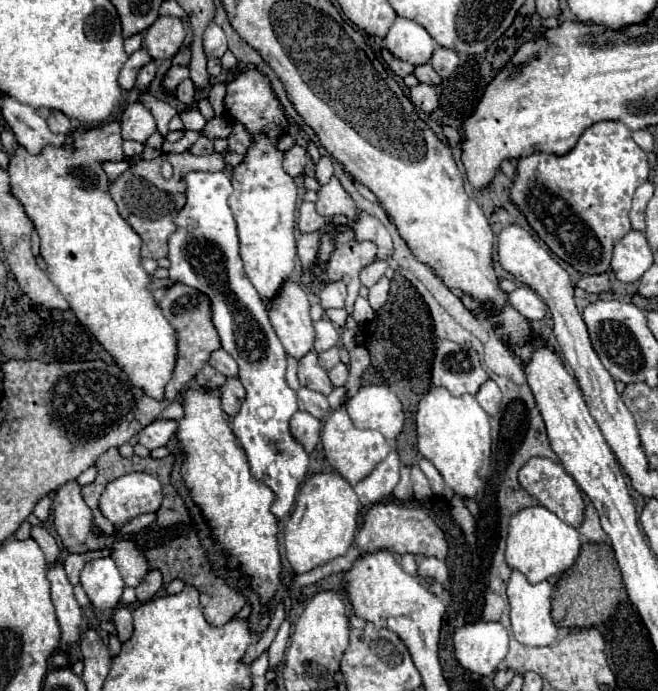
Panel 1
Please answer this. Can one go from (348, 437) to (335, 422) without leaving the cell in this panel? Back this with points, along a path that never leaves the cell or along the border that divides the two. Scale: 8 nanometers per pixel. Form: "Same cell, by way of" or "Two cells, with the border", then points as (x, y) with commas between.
Same cell, by way of (345, 445), (336, 441)

